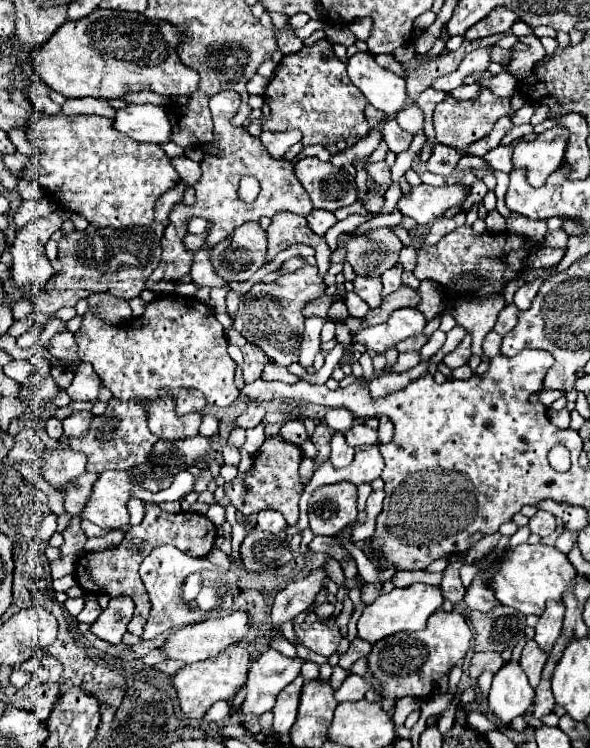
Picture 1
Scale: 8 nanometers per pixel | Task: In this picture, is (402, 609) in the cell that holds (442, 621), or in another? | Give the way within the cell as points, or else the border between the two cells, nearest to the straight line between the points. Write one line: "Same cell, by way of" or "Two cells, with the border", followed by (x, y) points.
Two cells, with the border (372, 645), (397, 632), (424, 630), (429, 616), (441, 609)

